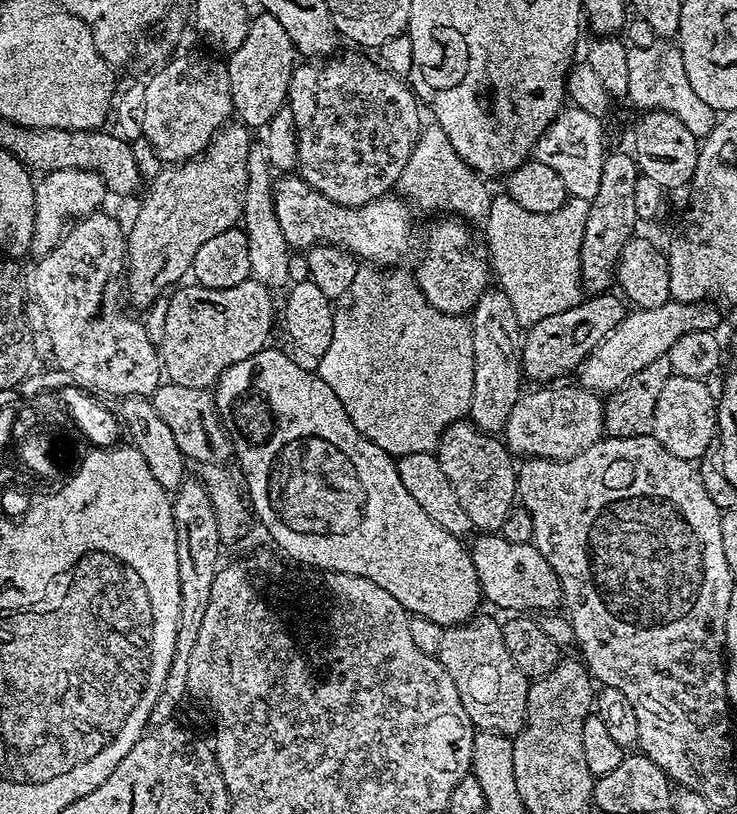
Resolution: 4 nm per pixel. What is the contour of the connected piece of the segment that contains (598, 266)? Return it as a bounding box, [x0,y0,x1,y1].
[580,151,638,294]

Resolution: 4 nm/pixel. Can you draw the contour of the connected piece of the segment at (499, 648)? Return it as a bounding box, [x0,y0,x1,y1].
[438,614,528,738]

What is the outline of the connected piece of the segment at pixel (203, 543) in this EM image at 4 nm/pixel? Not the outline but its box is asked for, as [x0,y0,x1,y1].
[148,478,221,728]

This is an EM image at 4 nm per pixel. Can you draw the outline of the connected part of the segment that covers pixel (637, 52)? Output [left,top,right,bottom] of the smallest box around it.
[627,40,714,138]

